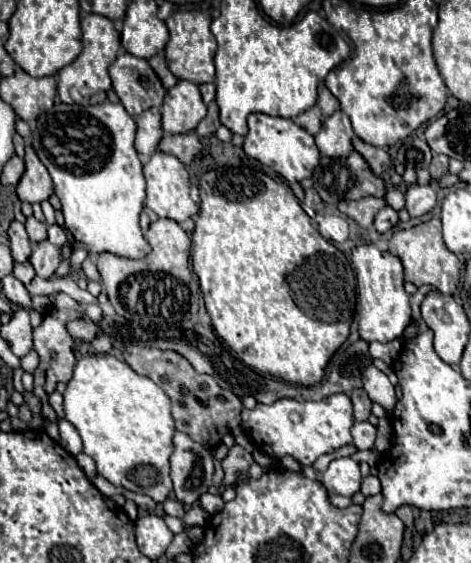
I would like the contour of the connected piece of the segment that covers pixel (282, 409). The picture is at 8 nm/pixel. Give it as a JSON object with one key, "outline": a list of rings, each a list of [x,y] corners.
{"outline":[[[338,393],[322,401],[296,401],[296,399],[278,399],[270,405],[258,403],[254,409],[242,409],[242,429],[254,441],[254,445],[280,461],[290,455],[302,465],[312,465],[320,455],[332,453],[344,445],[352,443],[352,401],[348,395]]]}

